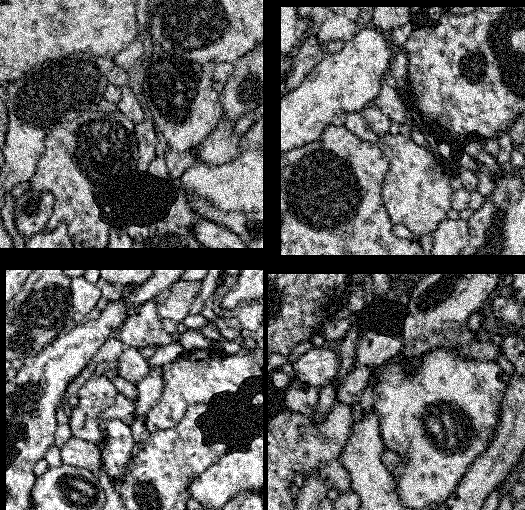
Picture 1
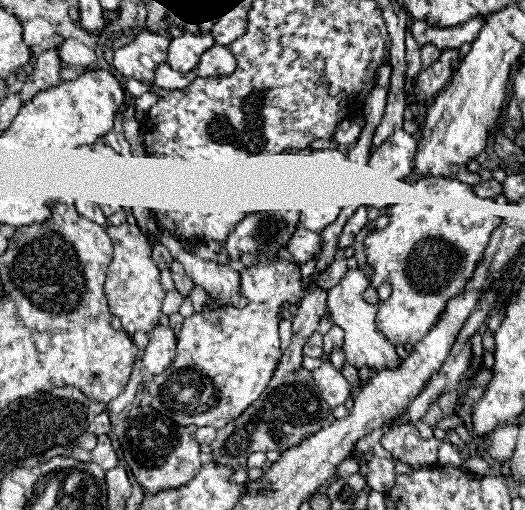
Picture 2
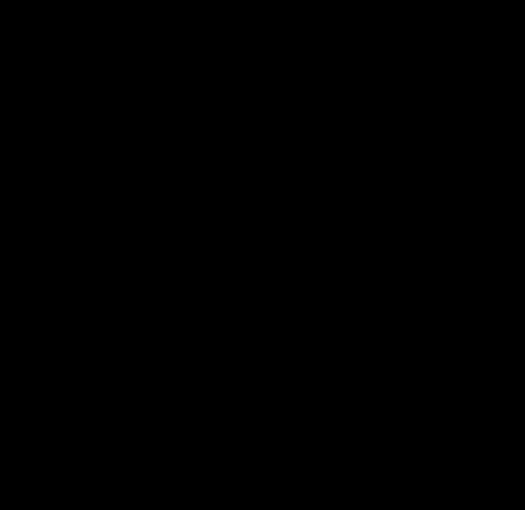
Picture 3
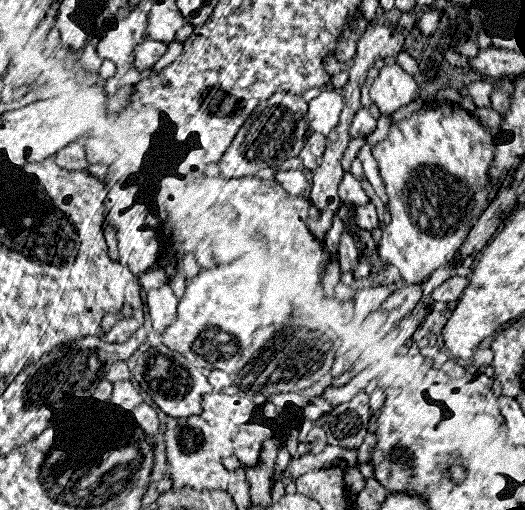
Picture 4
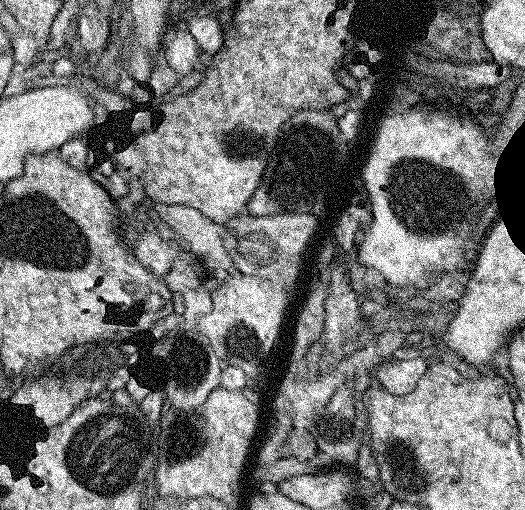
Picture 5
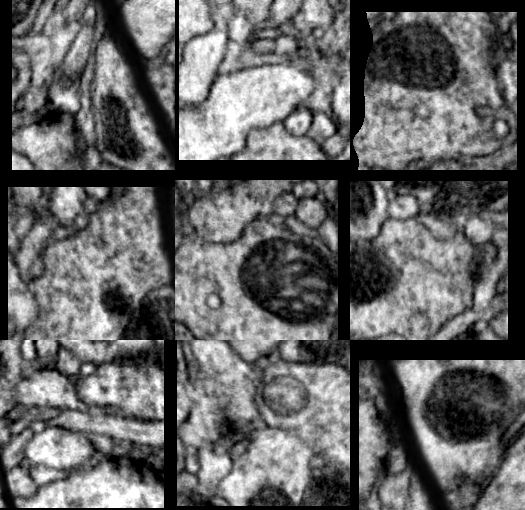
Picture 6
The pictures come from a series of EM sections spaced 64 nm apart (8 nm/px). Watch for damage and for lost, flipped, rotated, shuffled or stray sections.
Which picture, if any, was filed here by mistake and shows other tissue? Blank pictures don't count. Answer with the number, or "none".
none

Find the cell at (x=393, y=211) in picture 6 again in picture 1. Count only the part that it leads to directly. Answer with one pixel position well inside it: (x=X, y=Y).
(x=224, y=72)

